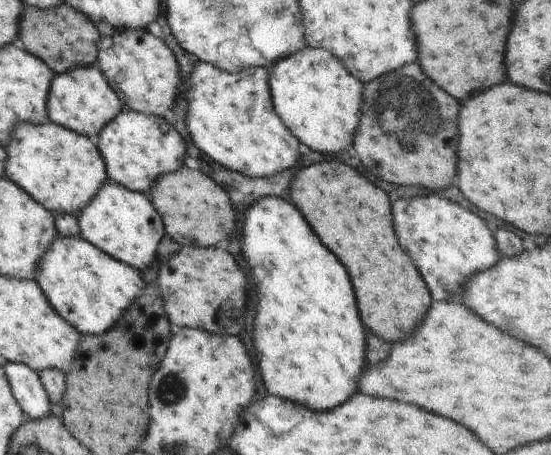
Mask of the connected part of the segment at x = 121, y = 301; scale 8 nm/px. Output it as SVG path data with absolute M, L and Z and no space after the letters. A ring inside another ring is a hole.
M58 234L56 239L52 241L50 249L42 255L35 283L38 283L38 287L44 293L46 301L50 303L52 309L80 334L101 335L108 331L112 325L118 323L118 319L124 315L124 311L142 293L142 287L146 287L141 274L138 269L126 265L122 261L112 259L110 255L106 255L81 236L63 237Z

